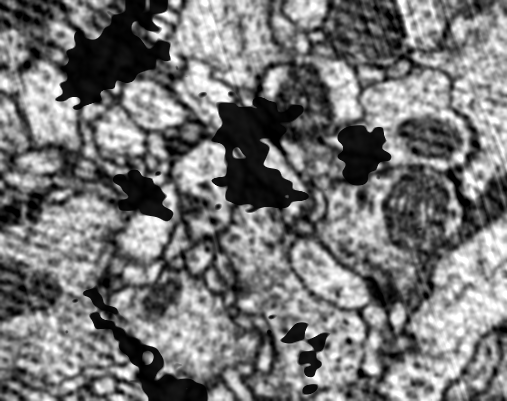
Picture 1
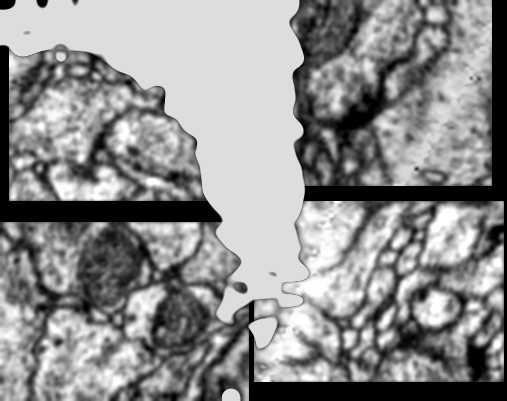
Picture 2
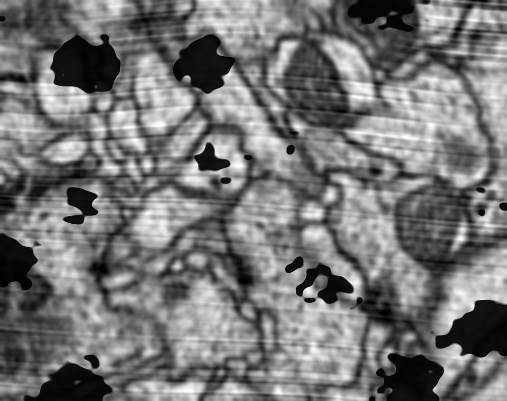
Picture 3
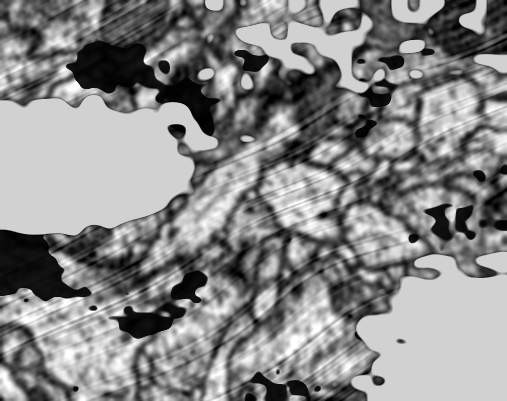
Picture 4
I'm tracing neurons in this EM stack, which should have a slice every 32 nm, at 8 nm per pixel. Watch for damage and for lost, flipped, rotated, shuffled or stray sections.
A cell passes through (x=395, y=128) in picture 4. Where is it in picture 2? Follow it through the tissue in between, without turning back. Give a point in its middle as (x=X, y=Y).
(x=382, y=287)

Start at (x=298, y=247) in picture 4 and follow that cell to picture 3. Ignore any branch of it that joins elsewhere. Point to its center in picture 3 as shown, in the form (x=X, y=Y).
(x=199, y=259)

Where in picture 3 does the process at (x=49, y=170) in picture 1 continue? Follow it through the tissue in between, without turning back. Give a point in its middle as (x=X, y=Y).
(x=69, y=149)

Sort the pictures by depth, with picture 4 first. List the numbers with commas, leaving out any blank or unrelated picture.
4, 1, 3, 2

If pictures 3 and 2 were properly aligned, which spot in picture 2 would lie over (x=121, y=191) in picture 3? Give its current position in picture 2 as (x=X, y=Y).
(x=372, y=365)

